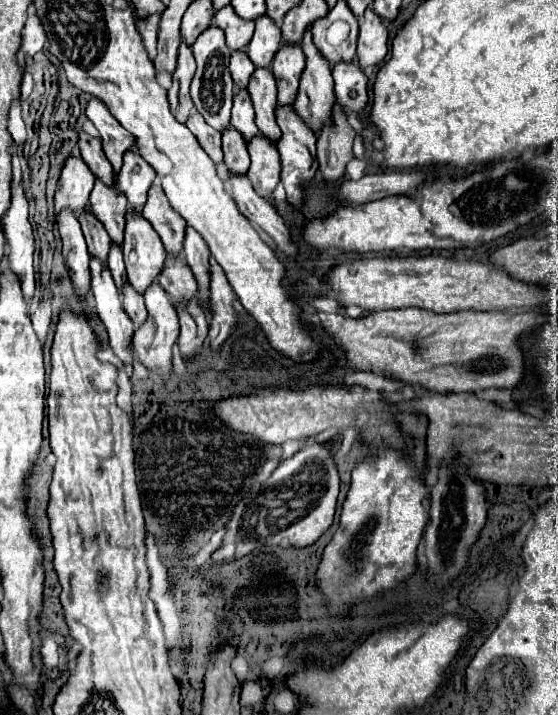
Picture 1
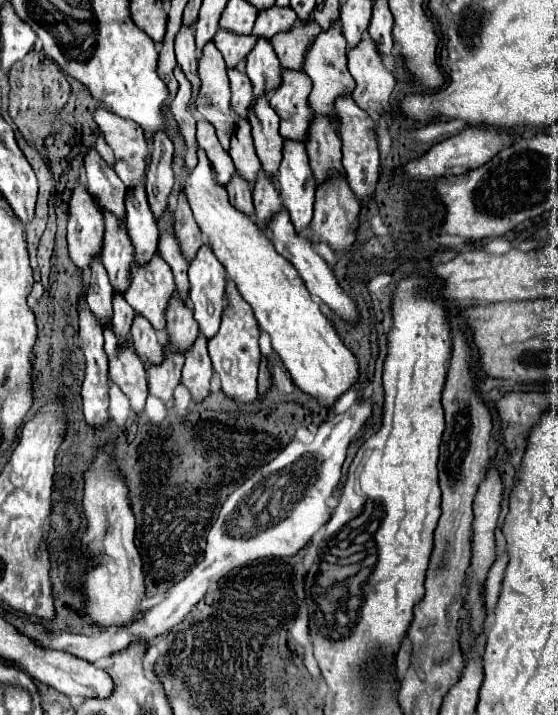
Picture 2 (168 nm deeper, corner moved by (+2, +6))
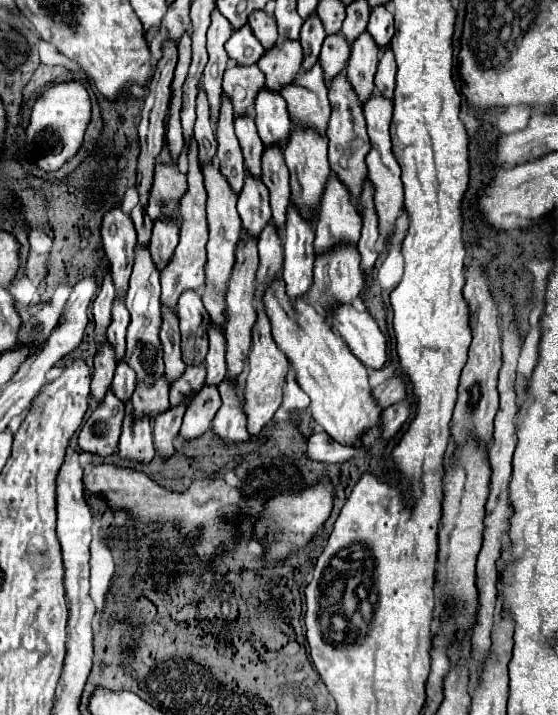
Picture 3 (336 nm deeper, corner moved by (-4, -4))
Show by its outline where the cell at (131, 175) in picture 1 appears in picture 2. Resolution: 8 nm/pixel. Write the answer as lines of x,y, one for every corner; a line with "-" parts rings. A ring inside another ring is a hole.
138,184
132,190
132,196
126,196
124,204
126,204
126,226
134,246
134,260
138,264
146,264
156,252
156,236
158,236
156,218
146,198
146,186

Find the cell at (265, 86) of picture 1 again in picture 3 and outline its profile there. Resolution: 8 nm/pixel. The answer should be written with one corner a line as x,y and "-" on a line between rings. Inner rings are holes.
270,150
270,154
262,154
262,182
266,184
270,192
270,208
272,208
272,222
280,234
284,232
286,224
286,210
288,210
288,198
290,198
290,186
288,186
288,170
282,162
282,150

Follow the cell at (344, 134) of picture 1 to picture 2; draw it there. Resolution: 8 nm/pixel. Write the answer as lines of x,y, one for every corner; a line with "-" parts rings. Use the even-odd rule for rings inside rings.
334,172
326,182
322,182
316,188
316,202
314,202
314,218
312,218
312,230
314,236
326,244
332,246
334,252
346,252
356,236
354,236
354,228
358,226
358,210
360,210
360,202
356,200
348,178
344,172

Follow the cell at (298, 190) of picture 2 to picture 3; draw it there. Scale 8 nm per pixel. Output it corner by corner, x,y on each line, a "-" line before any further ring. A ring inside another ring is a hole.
294,206
288,208
288,220
284,230
284,266
282,280
286,284
286,294
290,302
302,298
310,290
312,268
314,268
314,226
306,226
298,218

